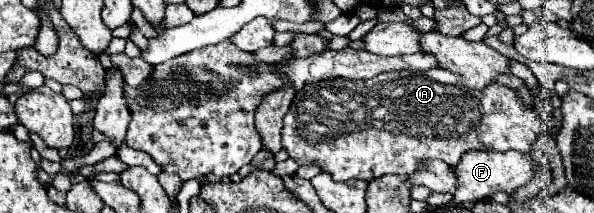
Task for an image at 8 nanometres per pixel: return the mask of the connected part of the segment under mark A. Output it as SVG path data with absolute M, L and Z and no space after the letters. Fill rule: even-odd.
M430 69L430 71L396 71L396 73L380 73L370 81L354 81L354 79L328 79L324 83L306 83L294 97L292 107L288 111L288 115L284 117L284 127L282 127L282 145L288 151L288 155L292 159L298 161L298 165L304 163L318 163L322 167L322 171L330 173L334 181L348 181L348 179L362 179L362 181L372 181L380 175L388 175L388 173L404 173L404 175L412 175L412 171L418 171L422 163L426 161L434 161L440 159L448 165L456 165L460 163L460 159L464 157L466 151L532 151L532 143L538 139L540 133L544 133L544 119L536 113L534 107L528 107L520 101L518 93L510 87L498 85L498 83L490 83L484 91L478 89L470 89L464 87L464 81L450 71L444 69Z

